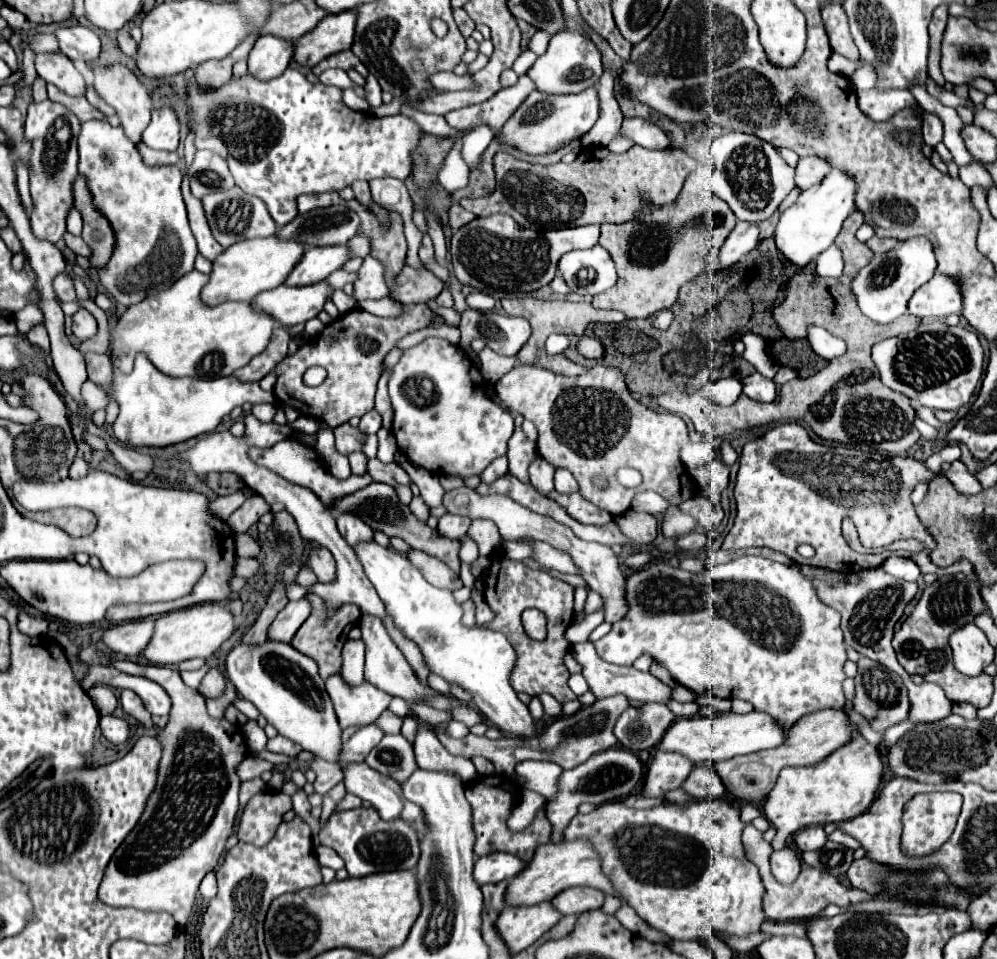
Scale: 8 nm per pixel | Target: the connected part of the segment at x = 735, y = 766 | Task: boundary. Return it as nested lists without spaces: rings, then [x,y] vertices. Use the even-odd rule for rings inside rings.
[[[831,708],[819,710],[815,714],[803,716],[799,722],[795,722],[789,730],[787,742],[779,748],[763,750],[763,752],[755,752],[755,754],[747,754],[747,756],[735,756],[725,762],[715,762],[715,764],[709,762],[705,766],[715,770],[721,776],[727,790],[731,794],[735,794],[737,798],[747,800],[747,802],[761,802],[767,798],[767,792],[771,792],[771,788],[775,786],[779,770],[787,768],[787,766],[817,764],[819,760],[823,760],[831,752],[835,752],[835,748],[843,748],[843,744],[849,744],[857,734],[859,734],[859,724],[853,724],[847,712],[831,710]]]

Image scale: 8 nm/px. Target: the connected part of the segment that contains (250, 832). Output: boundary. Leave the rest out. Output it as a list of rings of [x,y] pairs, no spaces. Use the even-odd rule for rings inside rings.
[[[263,792],[249,800],[239,824],[239,840],[255,846],[265,846],[277,832],[281,816],[291,810],[291,798],[285,794]]]

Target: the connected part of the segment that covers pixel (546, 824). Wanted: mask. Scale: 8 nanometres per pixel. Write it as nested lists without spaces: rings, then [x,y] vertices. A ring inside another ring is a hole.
[[[491,774],[491,776],[477,778],[475,782],[471,782],[467,786],[465,796],[467,796],[467,802],[471,804],[471,810],[473,810],[471,822],[473,822],[473,832],[475,832],[475,854],[477,856],[487,856],[491,852],[509,852],[509,854],[515,854],[521,860],[529,862],[535,854],[535,848],[541,844],[547,844],[551,840],[553,828],[551,828],[551,822],[545,818],[543,808],[539,810],[535,822],[527,830],[523,830],[519,834],[513,834],[507,830],[505,822],[509,818],[511,808],[515,806],[517,798],[519,798],[519,788],[515,786],[515,782],[509,776]]]

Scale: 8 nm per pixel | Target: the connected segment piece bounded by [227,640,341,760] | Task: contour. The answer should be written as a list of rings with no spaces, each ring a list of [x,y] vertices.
[[[267,640],[263,644],[237,644],[227,654],[227,674],[241,698],[249,700],[281,736],[301,744],[325,760],[337,760],[341,750],[341,726],[315,660],[297,652],[287,642]]]

